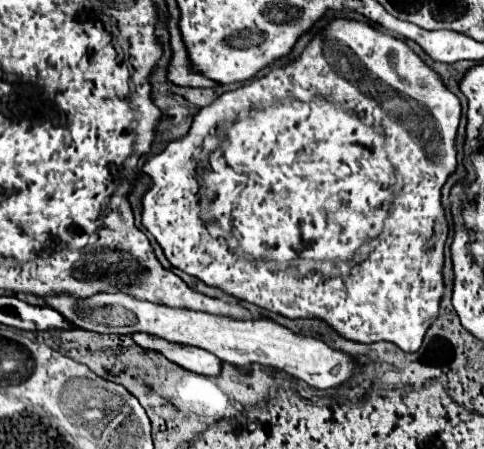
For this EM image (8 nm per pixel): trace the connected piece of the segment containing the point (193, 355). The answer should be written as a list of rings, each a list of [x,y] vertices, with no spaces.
[[[146,332],[132,334],[132,340],[140,348],[158,352],[164,358],[168,358],[170,362],[174,362],[180,368],[190,370],[194,374],[202,374],[202,376],[218,376],[220,374],[222,362],[216,360],[216,356],[212,356],[210,352],[204,352],[200,348],[188,348],[182,344],[174,344],[174,342],[168,342],[164,338],[158,338],[158,336],[146,334]]]

